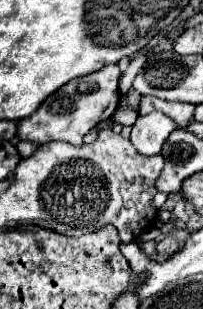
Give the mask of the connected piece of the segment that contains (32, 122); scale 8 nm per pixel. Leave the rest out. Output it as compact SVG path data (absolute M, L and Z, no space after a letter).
M107 64L105 68L81 76L81 78L73 78L71 82L67 82L63 88L59 88L57 92L53 92L39 108L37 112L33 112L31 116L23 118L19 122L19 132L17 136L21 140L31 140L31 142L51 142L51 140L65 140L71 144L81 144L83 136L93 130L97 124L109 120L113 116L113 112L119 108L119 76L121 70L117 64Z

